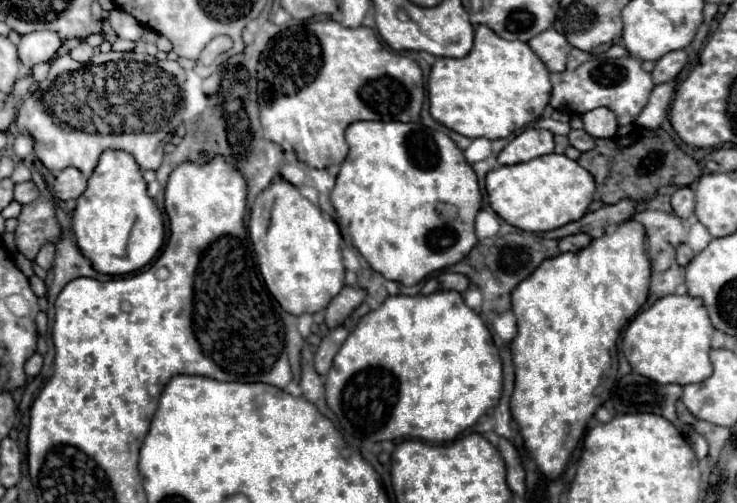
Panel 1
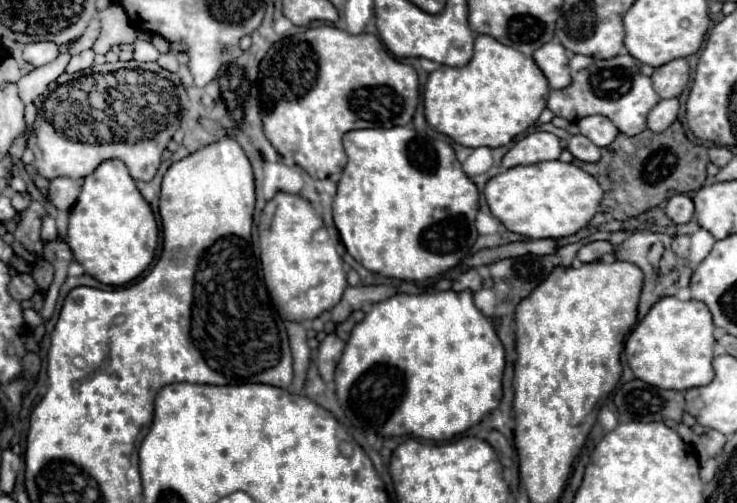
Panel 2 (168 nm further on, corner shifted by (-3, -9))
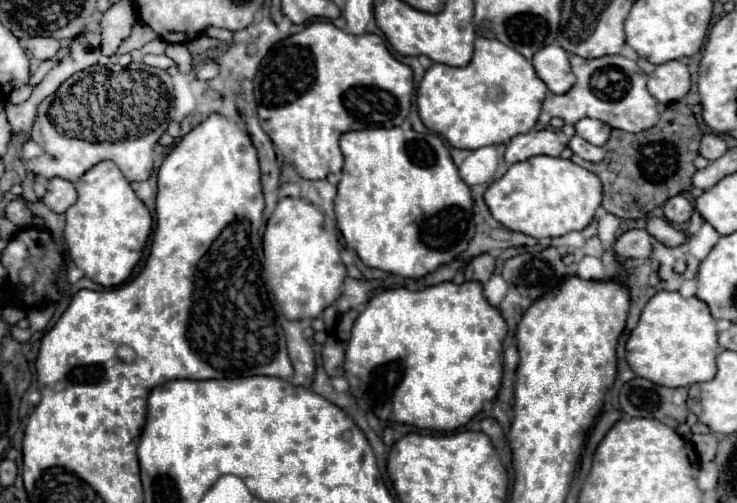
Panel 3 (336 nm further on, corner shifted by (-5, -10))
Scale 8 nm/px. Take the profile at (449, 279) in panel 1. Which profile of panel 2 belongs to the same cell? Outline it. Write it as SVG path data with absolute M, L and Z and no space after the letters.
M471 268L471 270L467 270L465 274L461 274L459 278L453 280L451 290L455 290L455 292L461 292L461 290L477 292L477 290L481 290L481 276L477 274L475 268Z

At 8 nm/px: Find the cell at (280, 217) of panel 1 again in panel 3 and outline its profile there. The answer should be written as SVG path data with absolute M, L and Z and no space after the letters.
M281 199L267 221L263 235L263 269L287 319L315 319L341 295L347 277L345 265L339 257L339 247L331 249L333 245L329 245L329 239L323 239L323 233L323 213L303 199Z

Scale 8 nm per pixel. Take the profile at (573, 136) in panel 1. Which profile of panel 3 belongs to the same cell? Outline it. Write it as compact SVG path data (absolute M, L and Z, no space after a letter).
M579 135L571 137L569 147L573 149L575 155L579 155L579 157L585 159L585 161L593 161L593 163L597 163L597 161L601 161L601 159L605 157L605 149L603 149L603 147L591 145L591 143L587 143L585 139L581 139Z

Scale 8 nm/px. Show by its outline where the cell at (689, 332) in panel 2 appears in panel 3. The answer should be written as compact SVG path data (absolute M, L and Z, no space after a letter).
M659 291L655 293L641 317L637 327L631 331L631 337L627 341L627 363L633 369L635 375L643 377L643 379L651 379L653 383L659 383L663 387L689 387L693 383L701 383L701 381L711 381L715 377L715 357L717 357L717 329L715 329L715 319L707 307L707 303L703 303L697 297L681 297L675 291Z

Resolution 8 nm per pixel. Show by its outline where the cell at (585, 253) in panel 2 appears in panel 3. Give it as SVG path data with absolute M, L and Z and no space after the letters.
M631 229L623 233L615 243L615 253L627 259L647 259L653 251L653 239L643 229Z

